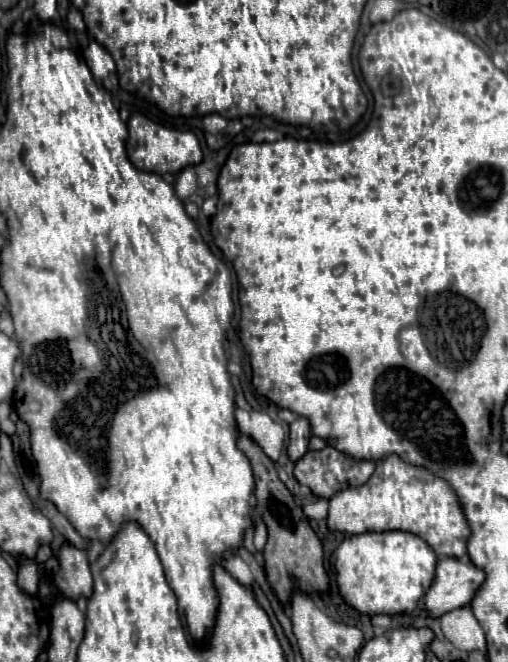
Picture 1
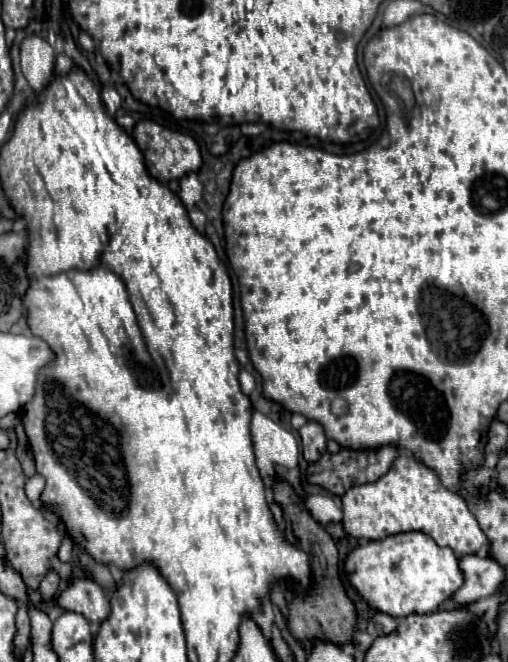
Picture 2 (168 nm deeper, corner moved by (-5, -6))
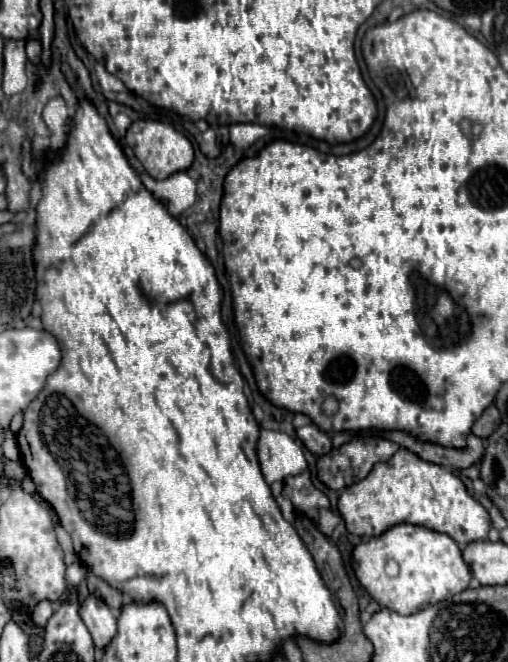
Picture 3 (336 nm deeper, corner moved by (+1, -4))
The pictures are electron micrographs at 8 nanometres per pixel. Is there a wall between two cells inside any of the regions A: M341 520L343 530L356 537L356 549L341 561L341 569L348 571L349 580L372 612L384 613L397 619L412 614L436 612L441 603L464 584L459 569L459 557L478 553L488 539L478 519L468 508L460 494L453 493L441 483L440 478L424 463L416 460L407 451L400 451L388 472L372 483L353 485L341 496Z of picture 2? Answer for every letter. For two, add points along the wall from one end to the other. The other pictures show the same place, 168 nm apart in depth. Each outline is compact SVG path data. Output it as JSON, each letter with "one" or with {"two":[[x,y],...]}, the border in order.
{"A":{"two":[[358,542],[419,530],[440,546],[447,546],[458,557]]}}

